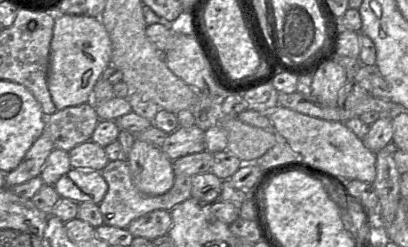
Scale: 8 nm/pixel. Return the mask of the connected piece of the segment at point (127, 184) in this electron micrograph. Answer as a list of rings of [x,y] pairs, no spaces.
[[[120,158],[115,161],[109,161],[101,173],[107,182],[108,190],[98,206],[104,224],[109,226],[127,228],[133,220],[149,212],[154,210],[171,211],[175,206],[191,197],[192,177],[187,175],[175,175],[174,184],[168,192],[153,196],[142,193],[137,189],[132,180],[127,159]]]

